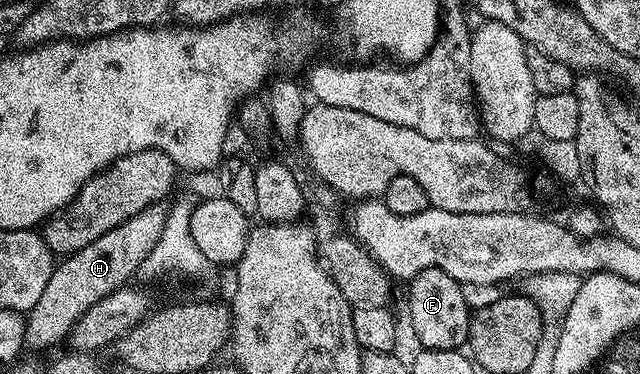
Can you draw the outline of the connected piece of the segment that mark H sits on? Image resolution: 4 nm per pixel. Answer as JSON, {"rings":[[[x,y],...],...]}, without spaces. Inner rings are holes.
{"rings":[[[161,203],[146,207],[146,211],[138,211],[130,219],[110,231],[106,235],[98,235],[94,243],[86,243],[86,247],[77,253],[69,253],[64,261],[55,266],[50,275],[50,283],[46,283],[46,291],[42,291],[42,299],[29,309],[24,323],[24,344],[31,349],[48,349],[55,341],[69,336],[71,329],[79,321],[87,309],[94,307],[98,299],[106,299],[114,291],[125,288],[128,281],[137,272],[143,270],[144,260],[154,249],[162,235],[162,227],[166,227],[169,206]]]}

